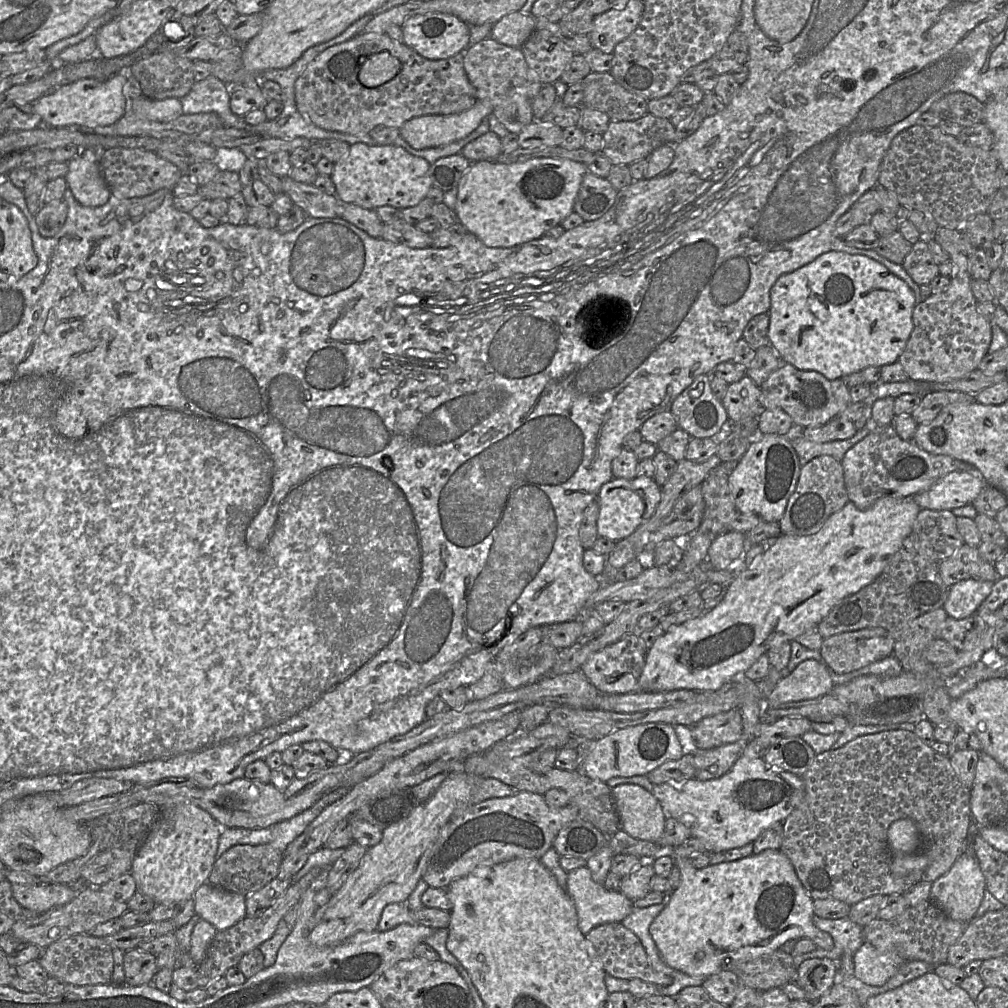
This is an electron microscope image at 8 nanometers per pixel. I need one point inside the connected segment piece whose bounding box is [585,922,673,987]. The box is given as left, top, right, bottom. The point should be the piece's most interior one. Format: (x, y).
(620, 952)

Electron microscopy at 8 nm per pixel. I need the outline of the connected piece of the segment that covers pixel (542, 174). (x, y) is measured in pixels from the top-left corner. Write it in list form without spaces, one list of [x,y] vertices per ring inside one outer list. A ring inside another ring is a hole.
[[[539,157],[517,163],[487,160],[474,162],[458,184],[455,206],[458,222],[488,247],[511,248],[540,239],[574,211],[574,204],[587,171],[586,164],[561,158]]]

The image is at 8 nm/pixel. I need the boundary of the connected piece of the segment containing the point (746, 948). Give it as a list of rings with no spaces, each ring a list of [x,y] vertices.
[[[767,849],[767,850],[762,851],[759,854],[752,854],[750,856],[741,858],[739,860],[729,861],[729,862],[722,862],[722,863],[719,863],[719,864],[716,864],[716,865],[710,864],[707,867],[702,868],[702,869],[695,868],[688,857],[680,857],[676,854],[673,854],[671,852],[672,850],[663,850],[663,851],[668,851],[671,854],[673,862],[674,862],[674,866],[677,866],[680,870],[681,882],[680,882],[679,886],[677,888],[673,889],[672,892],[667,897],[667,903],[666,903],[664,909],[658,914],[658,916],[651,923],[651,925],[649,927],[649,932],[650,932],[653,940],[656,944],[656,947],[659,951],[659,954],[660,954],[661,958],[663,959],[663,961],[669,967],[671,967],[675,970],[681,971],[681,972],[685,973],[687,975],[693,976],[693,977],[705,977],[705,978],[707,978],[710,975],[718,973],[721,970],[723,970],[724,965],[728,961],[749,961],[749,960],[754,960],[754,959],[756,959],[756,958],[758,958],[762,955],[770,954],[770,953],[774,952],[775,950],[779,949],[784,942],[786,942],[788,940],[791,940],[791,939],[798,940],[798,939],[801,939],[801,938],[807,938],[807,939],[812,940],[816,944],[816,946],[819,947],[819,948],[822,948],[822,949],[825,949],[825,950],[831,950],[833,948],[833,946],[834,946],[833,938],[828,933],[819,930],[813,924],[813,915],[814,915],[813,899],[807,894],[806,890],[804,889],[803,885],[801,884],[801,882],[800,882],[800,880],[799,880],[799,878],[798,878],[798,876],[795,872],[795,869],[794,869],[791,861],[789,860],[789,858],[784,853],[782,853],[780,850]]]

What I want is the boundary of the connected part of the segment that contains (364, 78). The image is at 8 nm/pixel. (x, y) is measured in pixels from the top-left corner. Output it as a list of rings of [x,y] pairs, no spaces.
[[[388,51],[370,55],[362,64],[359,81],[366,87],[378,87],[393,79],[400,71],[400,61]]]

